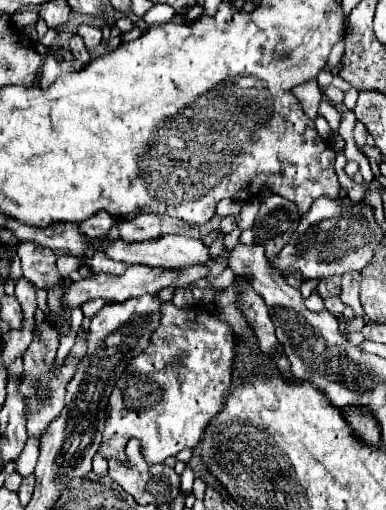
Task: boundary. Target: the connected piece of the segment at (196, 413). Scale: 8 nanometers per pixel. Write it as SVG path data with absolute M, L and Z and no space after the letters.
M171 302L163 304L161 324L151 336L151 346L129 362L115 384L107 404L103 442L99 446L99 454L105 460L113 458L119 464L127 464L125 446L131 438L137 438L147 462L165 462L165 458L177 456L183 448L195 448L211 418L223 408L231 384L235 334L229 324L215 320L215 316L197 316L195 310L191 324L187 320L189 316L187 310L175 308Z

